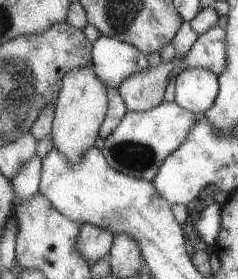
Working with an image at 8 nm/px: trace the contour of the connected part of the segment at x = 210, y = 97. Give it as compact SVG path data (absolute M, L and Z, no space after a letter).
M184 69L176 78L174 103L185 111L203 115L215 103L218 91L218 77L209 69Z

